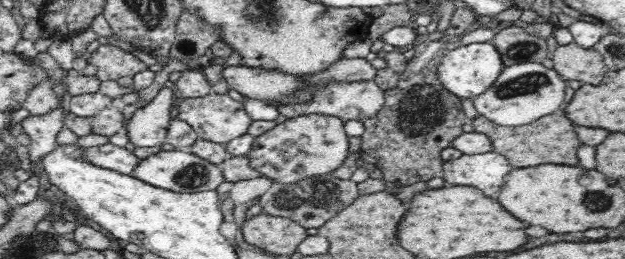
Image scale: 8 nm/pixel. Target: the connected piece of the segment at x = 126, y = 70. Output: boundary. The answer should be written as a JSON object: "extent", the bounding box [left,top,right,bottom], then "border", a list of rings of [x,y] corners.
{"extent":[88,45,148,82],"border":[[[109,45],[97,47],[88,61],[97,67],[96,76],[101,82],[110,79],[116,81],[121,77],[133,77],[135,73],[147,70],[148,66],[131,53]]]}

